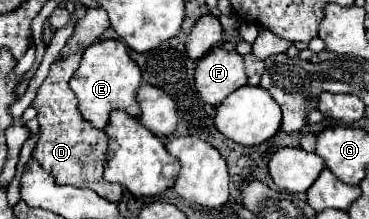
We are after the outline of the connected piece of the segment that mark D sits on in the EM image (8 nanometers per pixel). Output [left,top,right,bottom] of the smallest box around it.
[31,47,123,203]

